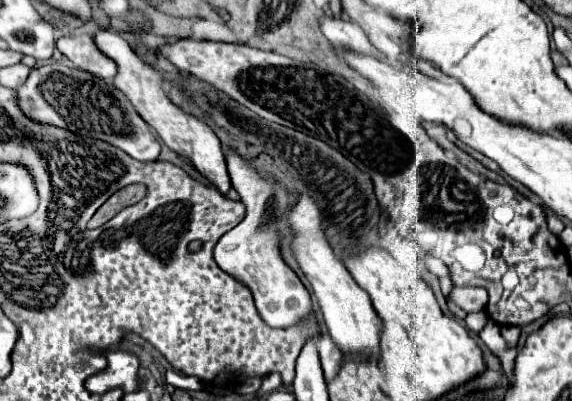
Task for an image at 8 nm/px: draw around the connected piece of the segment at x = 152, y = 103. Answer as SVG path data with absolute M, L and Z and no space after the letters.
M96 26L96 30L92 32L92 38L98 46L98 50L104 54L104 56L110 56L116 66L118 66L118 74L114 76L114 86L116 90L120 90L128 100L130 104L136 108L136 112L142 116L142 120L156 130L158 138L168 146L172 148L174 152L178 152L180 156L186 156L194 166L196 170L220 192L220 194L226 194L230 190L230 178L228 178L228 172L226 172L226 158L222 154L222 148L220 148L220 140L216 138L216 134L198 118L194 116L188 116L184 114L180 108L176 108L164 94L162 90L162 76L150 68L148 64L144 64L136 54L134 50L128 46L128 42L124 38L120 38L118 34L110 34L108 30L104 30L102 26Z

